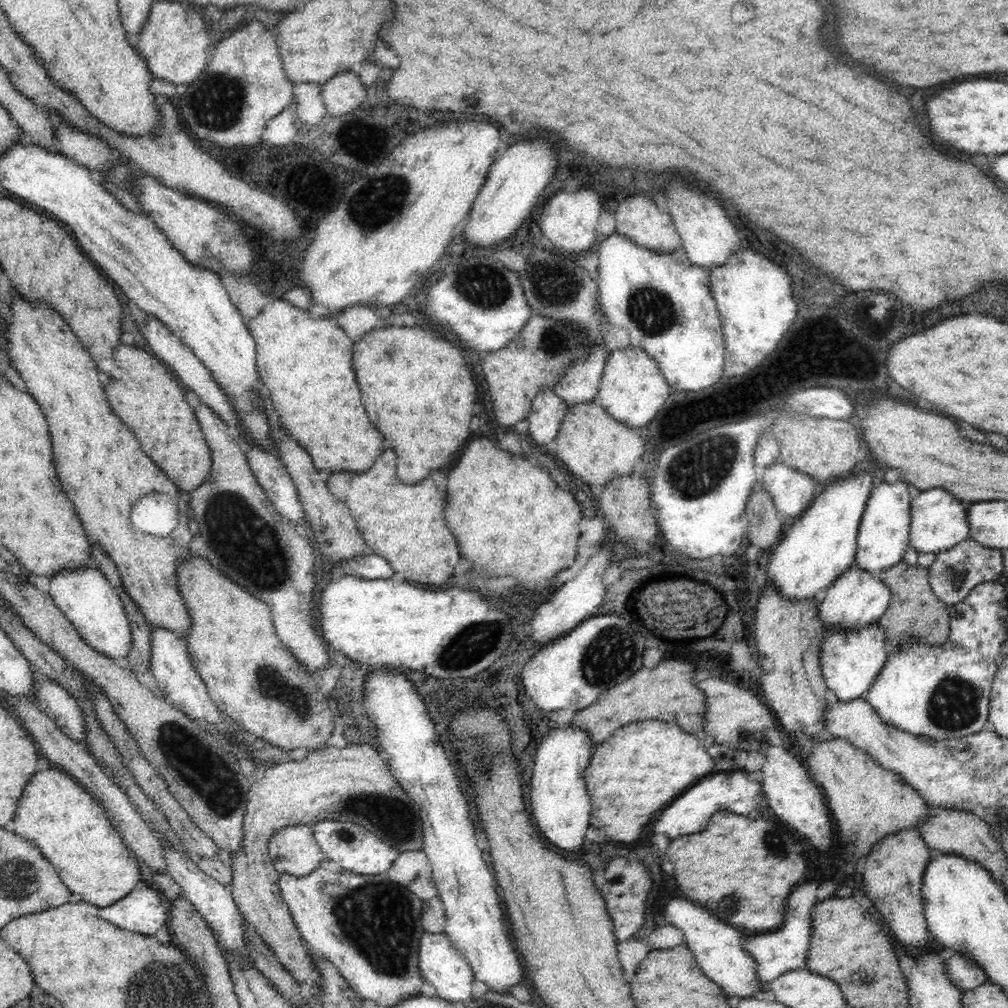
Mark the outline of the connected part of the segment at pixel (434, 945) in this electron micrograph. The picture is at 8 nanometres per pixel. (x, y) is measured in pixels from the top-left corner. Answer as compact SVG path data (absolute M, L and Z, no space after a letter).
M424 931L419 942L419 971L438 993L439 998L448 1002L464 1002L472 998L474 974L464 955L454 948L445 933L434 934Z

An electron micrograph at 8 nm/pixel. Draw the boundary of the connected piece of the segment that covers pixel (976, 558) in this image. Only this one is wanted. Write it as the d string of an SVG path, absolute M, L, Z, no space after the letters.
M968 537L956 543L950 550L936 555L936 560L927 569L931 591L940 602L951 607L965 600L972 588L978 584L996 582L1003 575L1003 555L1001 549L986 548Z

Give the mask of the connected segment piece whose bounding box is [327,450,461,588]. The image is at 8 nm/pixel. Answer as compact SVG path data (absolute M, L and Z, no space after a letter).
M384 450L368 472L332 474L327 486L330 492L350 509L350 514L355 518L356 526L368 546L368 553L384 558L397 578L418 586L438 588L439 585L445 584L450 576L453 576L452 573L456 570L458 558L461 556L458 543L452 536L444 516L446 490L440 492L442 489L432 482L432 478L426 478L422 480L422 484L414 484L414 486L400 484L396 478L396 452L394 450Z

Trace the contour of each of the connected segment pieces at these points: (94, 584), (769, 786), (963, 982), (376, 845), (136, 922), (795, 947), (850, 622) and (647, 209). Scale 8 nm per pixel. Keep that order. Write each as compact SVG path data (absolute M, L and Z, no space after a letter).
M64 568L54 574L49 582L49 594L63 615L73 624L80 638L92 649L110 658L127 658L132 648L130 619L124 603L114 592L109 580L96 569Z
M767 744L761 752L766 757L766 762L758 771L764 777L760 785L763 798L768 802L770 810L800 834L808 836L808 840L814 846L818 846L820 852L830 852L830 846L834 842L832 834L835 834L835 824L830 816L823 790L812 781L806 768L784 746Z
M957 952L946 955L945 969L948 978L962 991L972 990L987 980L982 968Z
M322 820L314 825L313 835L314 840L322 849L324 858L340 864L340 868L344 872L351 872L352 874L361 874L362 876L385 874L399 853L399 850L380 840L373 832L355 823Z
M153 887L130 890L124 898L116 900L110 906L96 908L98 918L110 924L137 932L144 936L156 936L156 932L168 925L168 906L166 900Z
M806 882L806 884L800 884L790 894L790 898L788 898L790 908L786 912L786 920L780 930L770 933L758 932L752 934L748 940L744 940L743 947L755 960L757 977L762 988L769 988L769 982L777 979L784 972L800 970L806 966L806 952L808 952L808 944L810 944L810 934L812 934L810 912L812 912L812 906L816 904L816 888L818 888L818 882Z
M857 566L842 572L826 590L823 591L819 607L819 622L825 632L832 630L858 630L864 626L878 623L880 616L890 604L891 590L872 572L866 572Z
M632 196L618 204L615 232L654 252L672 252L681 245L671 215L660 212L646 196Z

